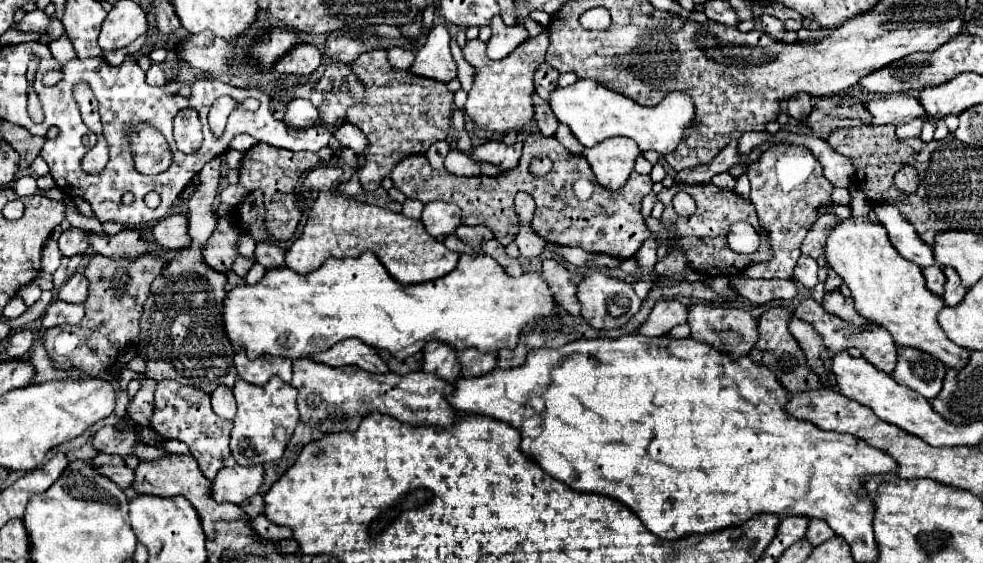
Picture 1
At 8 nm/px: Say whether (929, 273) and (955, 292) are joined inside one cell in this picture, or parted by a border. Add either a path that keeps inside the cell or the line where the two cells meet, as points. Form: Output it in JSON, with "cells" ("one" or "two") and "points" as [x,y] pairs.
{"cells":"two","points":[[941,266],[941,269],[945,274],[944,293],[942,297]]}

